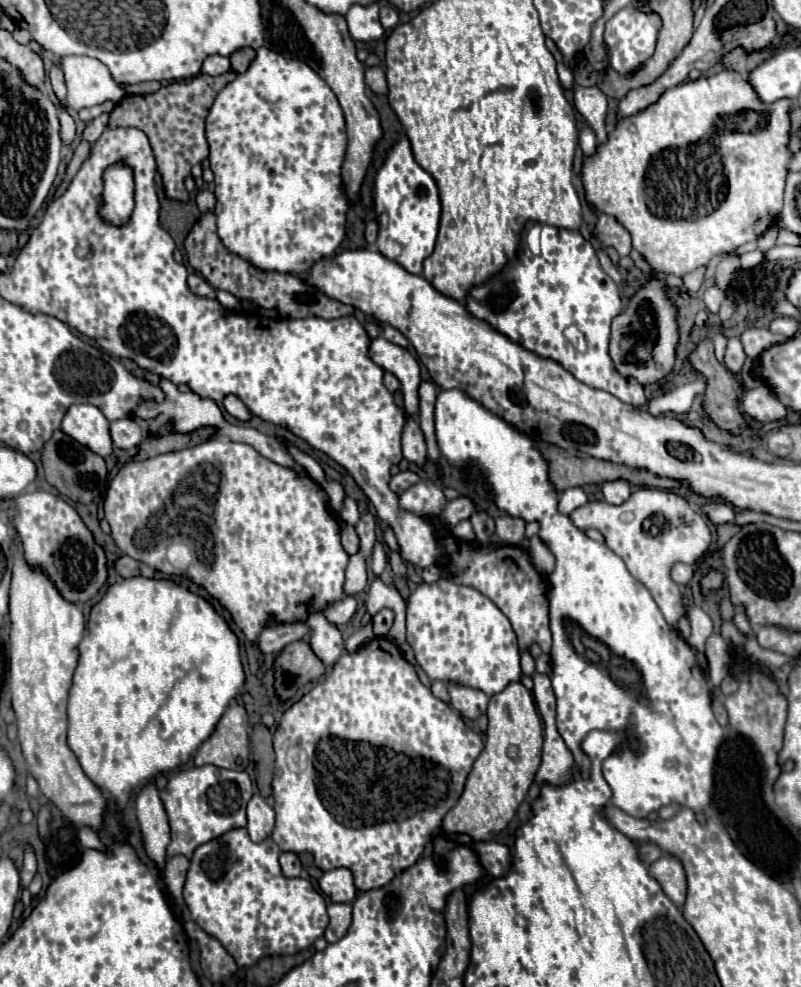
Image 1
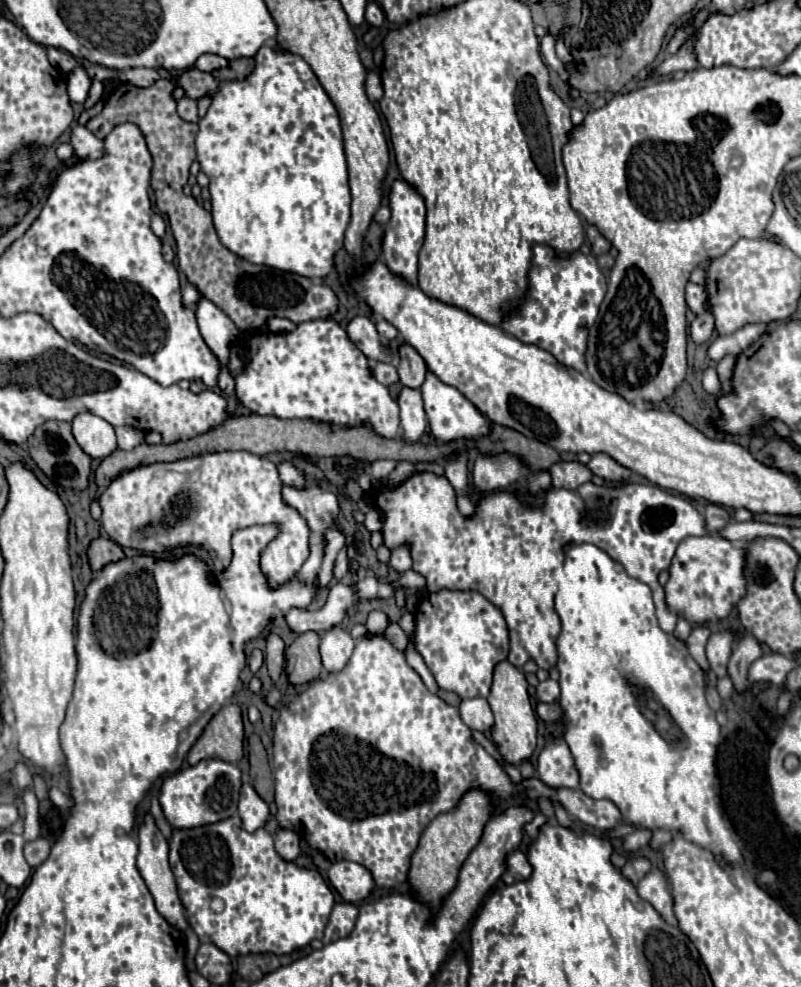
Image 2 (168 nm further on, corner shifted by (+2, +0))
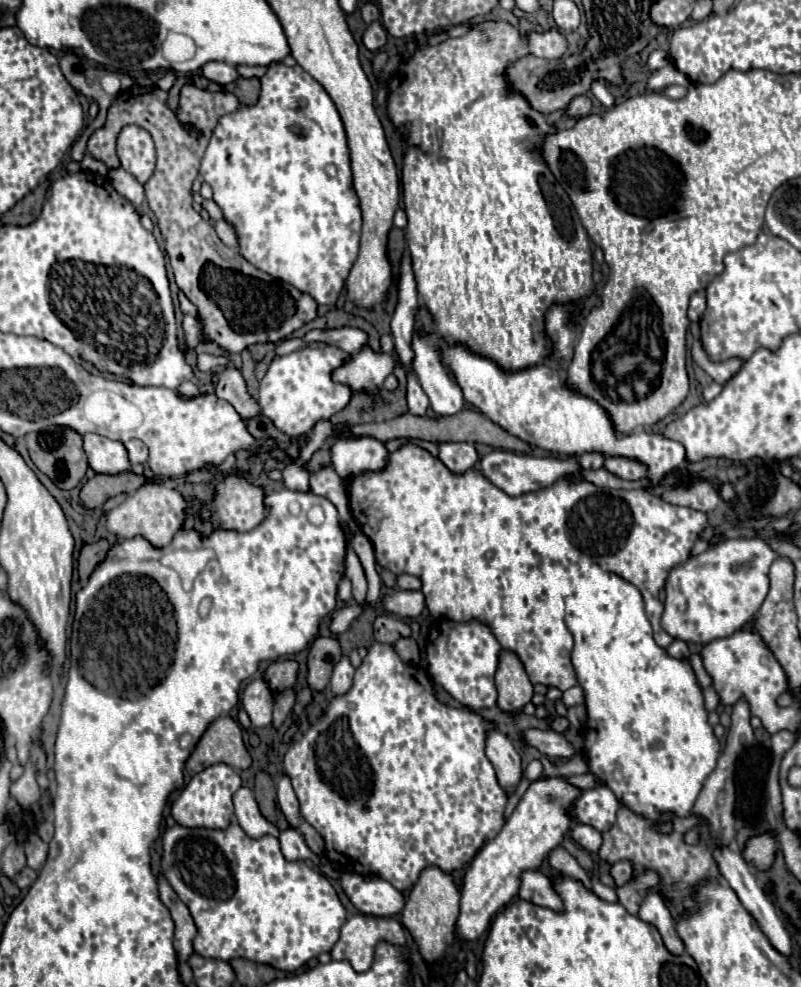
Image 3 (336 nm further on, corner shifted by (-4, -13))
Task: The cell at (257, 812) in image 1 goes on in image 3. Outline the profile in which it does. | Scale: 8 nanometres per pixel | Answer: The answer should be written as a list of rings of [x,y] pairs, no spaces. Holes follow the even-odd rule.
[[[241,786],[235,796],[233,796],[233,806],[235,806],[235,818],[237,824],[251,836],[251,838],[259,838],[263,834],[271,834],[271,836],[279,836],[279,830],[267,822],[261,812],[259,806],[255,802],[255,796],[249,788]]]

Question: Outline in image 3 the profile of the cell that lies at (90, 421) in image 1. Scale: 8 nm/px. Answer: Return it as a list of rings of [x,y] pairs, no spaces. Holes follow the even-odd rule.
[[[85,434],[83,448],[89,460],[89,466],[97,474],[121,474],[129,470],[127,450],[121,442],[103,438],[99,434]]]

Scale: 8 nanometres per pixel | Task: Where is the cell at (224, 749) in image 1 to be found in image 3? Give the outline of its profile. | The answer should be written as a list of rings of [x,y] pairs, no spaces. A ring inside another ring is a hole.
[[[219,716],[207,726],[205,734],[185,762],[185,772],[195,776],[203,768],[219,762],[239,770],[251,766],[251,756],[243,744],[241,726],[231,716]]]

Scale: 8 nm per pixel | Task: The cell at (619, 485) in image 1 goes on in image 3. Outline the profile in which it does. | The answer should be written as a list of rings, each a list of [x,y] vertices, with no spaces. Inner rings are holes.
[[[609,456],[605,468],[623,480],[639,480],[647,476],[647,468],[643,468],[639,460],[623,460],[623,456]]]

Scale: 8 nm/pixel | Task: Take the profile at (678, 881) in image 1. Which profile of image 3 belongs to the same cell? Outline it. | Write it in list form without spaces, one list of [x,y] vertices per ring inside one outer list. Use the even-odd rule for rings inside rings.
[[[651,892],[645,896],[641,910],[639,910],[639,918],[647,924],[653,924],[659,930],[659,934],[663,936],[663,944],[667,944],[669,952],[675,952],[675,956],[683,954],[685,946],[679,940],[679,936],[675,932],[673,918],[671,918],[671,914],[669,914],[669,910],[667,910],[667,906],[659,894]]]

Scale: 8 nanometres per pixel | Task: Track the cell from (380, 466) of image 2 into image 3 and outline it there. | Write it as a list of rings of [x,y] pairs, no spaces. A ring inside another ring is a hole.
[[[371,436],[339,438],[331,444],[331,464],[341,476],[353,476],[365,470],[381,470],[387,462],[387,448]]]

